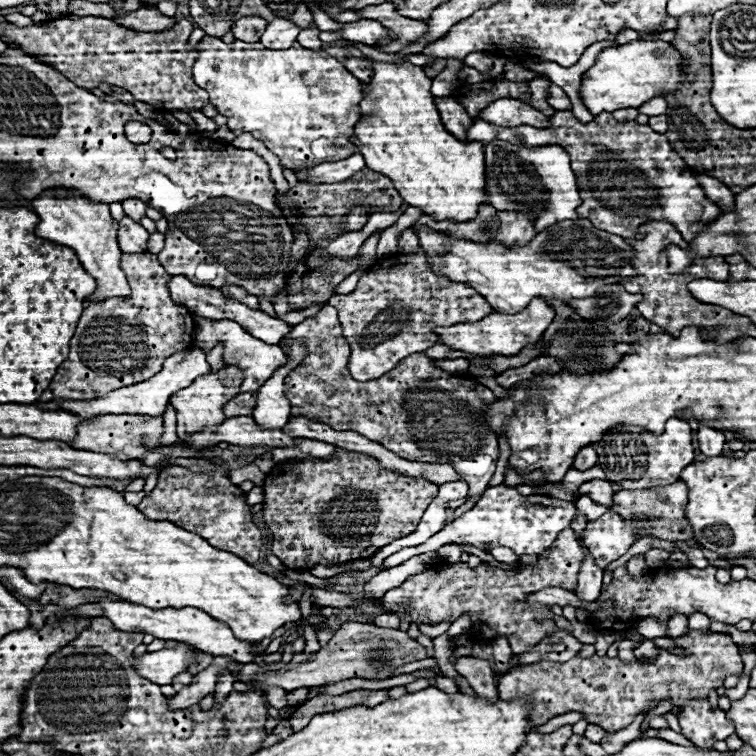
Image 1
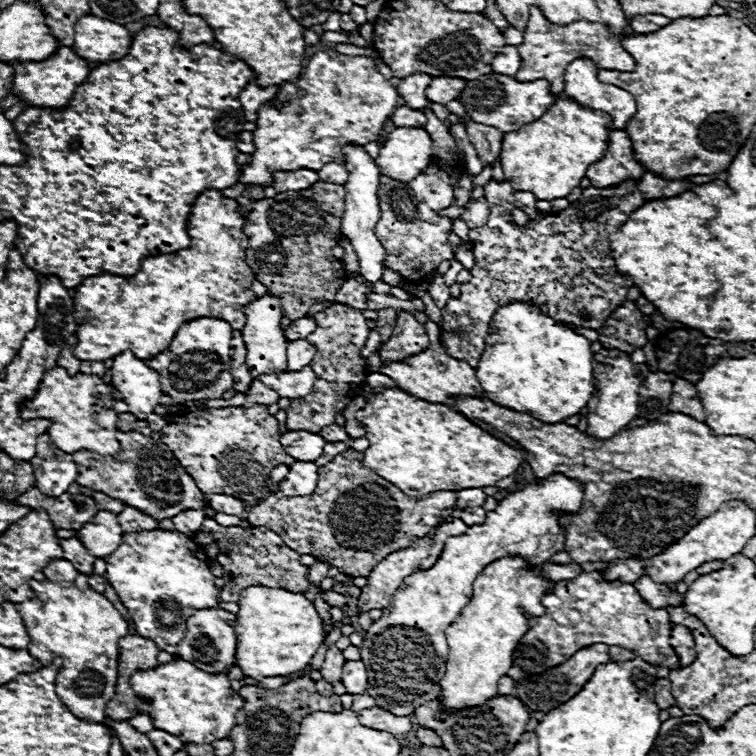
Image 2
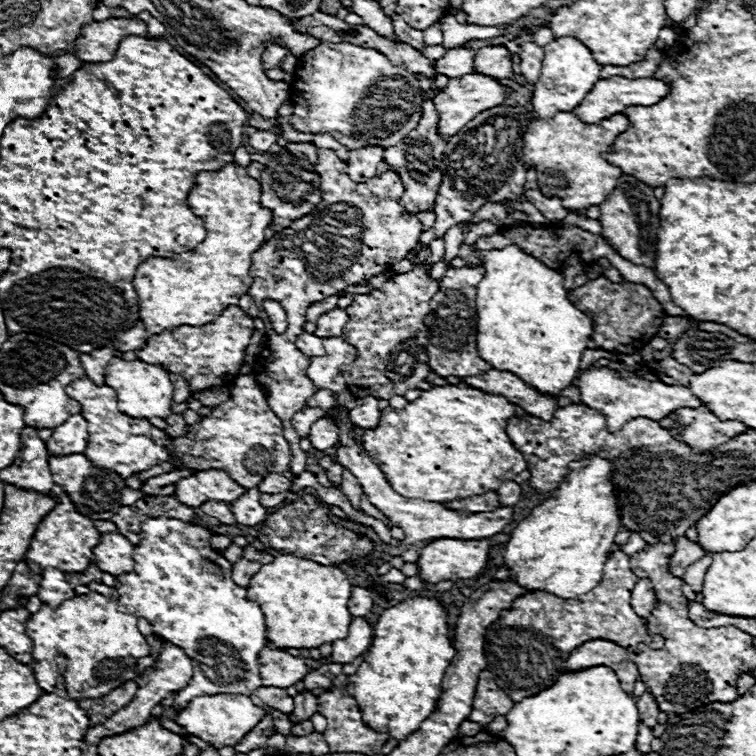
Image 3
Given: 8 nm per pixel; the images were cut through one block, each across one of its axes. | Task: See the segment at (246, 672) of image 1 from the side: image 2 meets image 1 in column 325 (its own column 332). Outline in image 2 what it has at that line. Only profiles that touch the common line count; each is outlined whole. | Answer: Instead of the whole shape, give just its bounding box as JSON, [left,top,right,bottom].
[320,646,346,684]

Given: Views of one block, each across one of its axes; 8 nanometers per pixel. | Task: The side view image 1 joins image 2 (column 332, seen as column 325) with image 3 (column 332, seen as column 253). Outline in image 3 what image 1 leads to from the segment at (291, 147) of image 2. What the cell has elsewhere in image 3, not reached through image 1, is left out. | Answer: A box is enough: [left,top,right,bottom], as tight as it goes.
[290,42,422,150]

